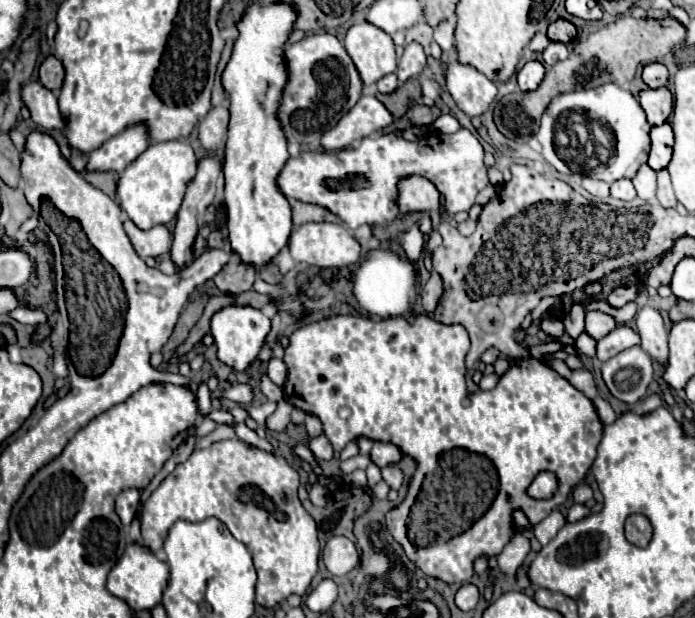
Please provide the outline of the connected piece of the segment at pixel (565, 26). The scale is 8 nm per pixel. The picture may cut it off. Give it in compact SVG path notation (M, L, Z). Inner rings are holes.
M556 20L556 22L552 22L548 26L548 38L568 44L568 42L572 42L576 38L576 28L568 20Z

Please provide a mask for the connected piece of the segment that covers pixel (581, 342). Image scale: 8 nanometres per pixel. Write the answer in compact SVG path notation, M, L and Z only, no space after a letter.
M582 332L576 340L574 340L574 346L576 350L580 352L580 354L584 354L584 356L596 356L596 340L590 336L590 334L586 334L586 332Z

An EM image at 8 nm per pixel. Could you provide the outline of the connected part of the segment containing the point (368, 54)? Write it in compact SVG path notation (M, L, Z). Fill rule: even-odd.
M368 20L350 26L344 46L366 86L396 72L396 46L392 36L384 34L384 30L372 26Z

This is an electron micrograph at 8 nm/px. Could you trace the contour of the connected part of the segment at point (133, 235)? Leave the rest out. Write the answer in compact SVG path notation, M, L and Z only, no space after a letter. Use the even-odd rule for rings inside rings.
M126 220L124 230L140 258L148 258L148 256L156 258L170 250L172 238L166 226L154 226L152 230L140 230L132 220Z

